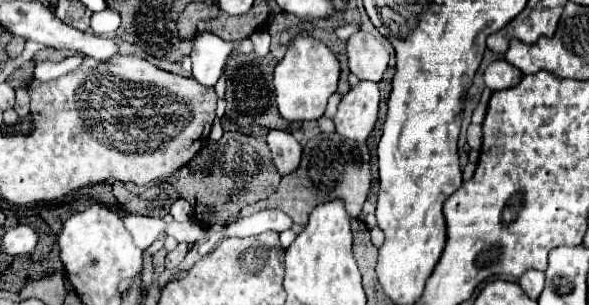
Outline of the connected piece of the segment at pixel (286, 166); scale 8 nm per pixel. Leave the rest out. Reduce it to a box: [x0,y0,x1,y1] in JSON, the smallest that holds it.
[267,129,301,175]

